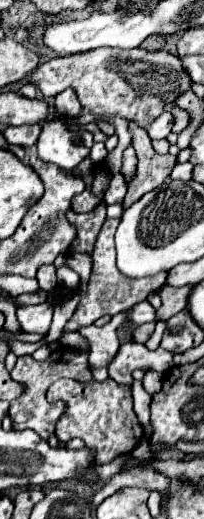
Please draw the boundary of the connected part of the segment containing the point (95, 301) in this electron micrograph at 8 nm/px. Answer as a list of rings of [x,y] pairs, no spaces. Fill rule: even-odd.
[[[104,221],[104,225],[102,225],[102,231],[96,239],[94,253],[92,253],[92,275],[90,275],[88,295],[80,297],[80,305],[78,305],[76,313],[72,315],[72,319],[66,323],[64,331],[78,331],[78,327],[92,325],[102,315],[116,315],[120,311],[126,311],[126,309],[134,307],[138,301],[144,301],[150,293],[158,291],[164,285],[166,273],[158,273],[158,275],[146,277],[146,279],[128,279],[122,273],[118,273],[116,249],[114,249],[116,225],[118,225],[118,221]]]

